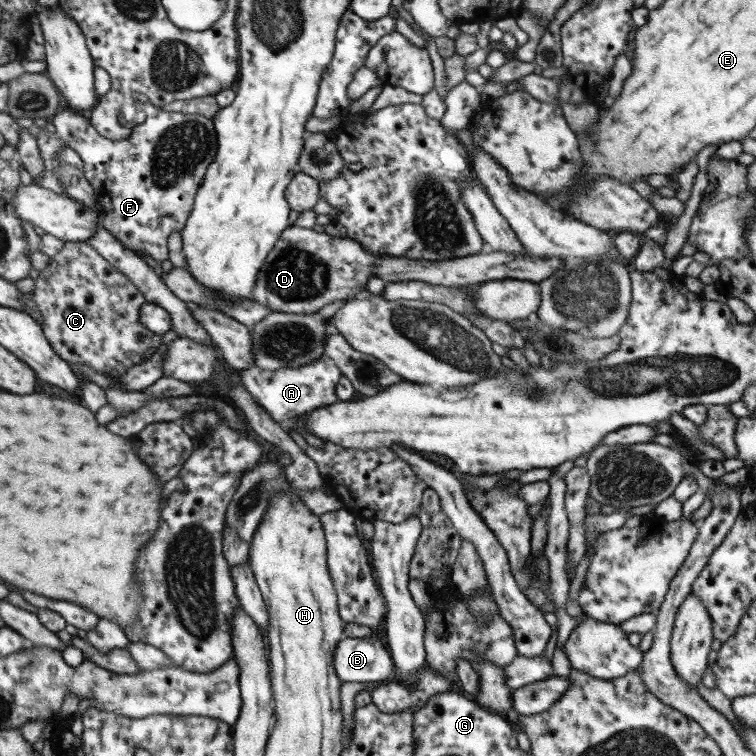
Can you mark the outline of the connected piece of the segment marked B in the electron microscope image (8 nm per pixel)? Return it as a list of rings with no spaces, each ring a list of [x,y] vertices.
[[[344,637],[336,644],[332,665],[342,682],[385,682],[395,664],[378,637]]]

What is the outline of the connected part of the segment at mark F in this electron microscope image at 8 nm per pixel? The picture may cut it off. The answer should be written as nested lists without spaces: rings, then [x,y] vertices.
[[[145,99],[140,101],[139,106],[144,120],[131,129],[132,133],[128,137],[120,140],[97,137],[88,112],[76,113],[63,108],[49,118],[49,122],[54,125],[54,132],[64,145],[78,153],[84,162],[83,173],[87,181],[98,192],[98,196],[102,196],[101,200],[105,202],[104,214],[101,216],[104,228],[128,249],[162,262],[169,258],[168,237],[174,231],[182,232],[193,209],[196,193],[203,183],[207,166],[212,164],[216,156],[217,133],[213,120],[208,117],[166,112]]]

